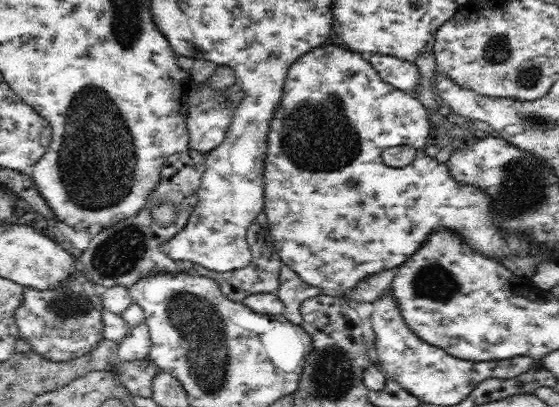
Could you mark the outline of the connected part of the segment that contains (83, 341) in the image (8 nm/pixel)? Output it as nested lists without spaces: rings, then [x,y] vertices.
[[[79,268],[58,287],[38,290],[24,288],[23,302],[16,309],[19,337],[26,340],[32,350],[55,362],[82,357],[90,353],[103,340],[103,301],[101,290],[92,284]]]

